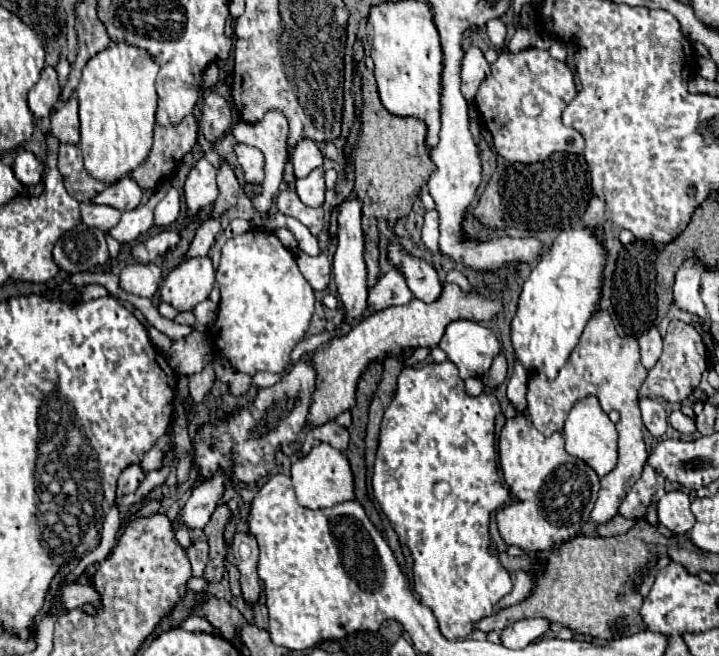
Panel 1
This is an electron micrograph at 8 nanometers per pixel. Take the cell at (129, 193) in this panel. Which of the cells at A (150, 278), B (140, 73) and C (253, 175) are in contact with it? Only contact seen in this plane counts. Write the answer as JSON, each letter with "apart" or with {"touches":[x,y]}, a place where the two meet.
{"A":"apart","B":{"touches":[118,180]},"C":"apart"}

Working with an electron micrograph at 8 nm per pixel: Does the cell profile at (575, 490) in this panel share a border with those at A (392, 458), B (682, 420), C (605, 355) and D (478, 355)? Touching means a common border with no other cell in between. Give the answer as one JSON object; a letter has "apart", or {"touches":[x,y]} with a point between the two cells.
{"A":{"touches":[508,492]},"B":"apart","C":{"touches":[539,430]},"D":"apart"}

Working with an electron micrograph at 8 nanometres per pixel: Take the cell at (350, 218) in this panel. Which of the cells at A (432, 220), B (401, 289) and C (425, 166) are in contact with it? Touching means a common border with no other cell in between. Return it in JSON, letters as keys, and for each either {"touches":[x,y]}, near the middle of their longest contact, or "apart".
{"A":"apart","B":{"touches":[366,300]},"C":{"touches":[361,201]}}

